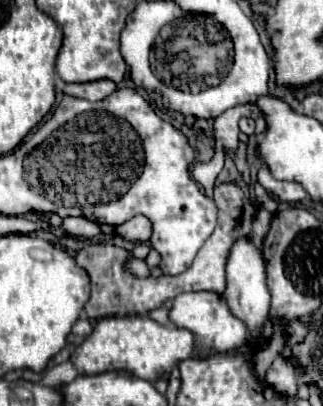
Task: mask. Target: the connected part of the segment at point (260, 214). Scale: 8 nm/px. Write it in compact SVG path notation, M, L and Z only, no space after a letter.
M259 208L255 218L253 218L253 232L251 232L251 242L255 244L257 250L261 250L263 246L263 240L267 236L267 230L269 230L269 224L271 224L271 218L273 214L265 208Z

